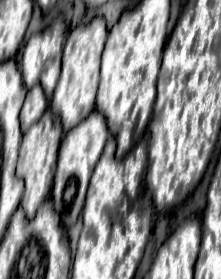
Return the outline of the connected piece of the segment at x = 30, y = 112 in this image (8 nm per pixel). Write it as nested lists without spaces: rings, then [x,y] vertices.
[[[34,86],[32,90],[28,90],[22,112],[20,112],[20,122],[22,122],[22,132],[26,132],[32,124],[36,124],[36,120],[40,120],[40,116],[46,112],[48,108],[48,100],[44,96],[44,90],[38,86]]]

